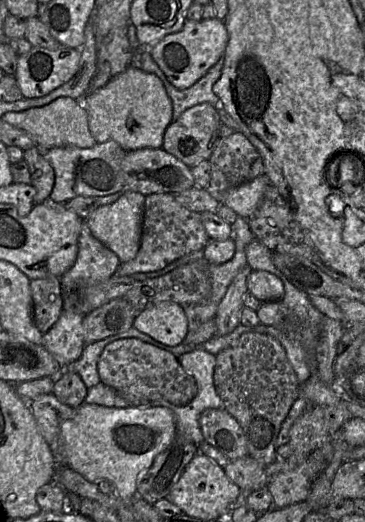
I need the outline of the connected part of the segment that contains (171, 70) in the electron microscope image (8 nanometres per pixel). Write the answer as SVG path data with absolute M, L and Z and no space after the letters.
M186 20L181 31L166 36L150 49L150 54L168 81L177 89L184 90L194 85L224 56L228 33L224 21Z

